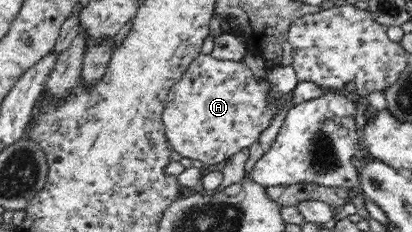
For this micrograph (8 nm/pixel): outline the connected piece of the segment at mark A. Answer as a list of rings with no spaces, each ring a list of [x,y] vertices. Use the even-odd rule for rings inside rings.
[[[201,52],[195,56],[191,65],[187,67],[187,71],[184,71],[183,77],[175,83],[167,96],[168,100],[165,102],[161,118],[169,145],[182,157],[199,159],[205,165],[225,162],[231,155],[239,153],[241,149],[247,149],[253,143],[257,143],[260,134],[273,123],[275,115],[279,113],[277,107],[285,105],[287,101],[291,101],[293,106],[299,105],[303,101],[317,99],[324,93],[319,86],[304,81],[298,81],[291,93],[280,96],[271,97],[269,87],[271,87],[269,81],[267,79],[258,81],[253,71],[242,60],[218,60],[211,54]]]

